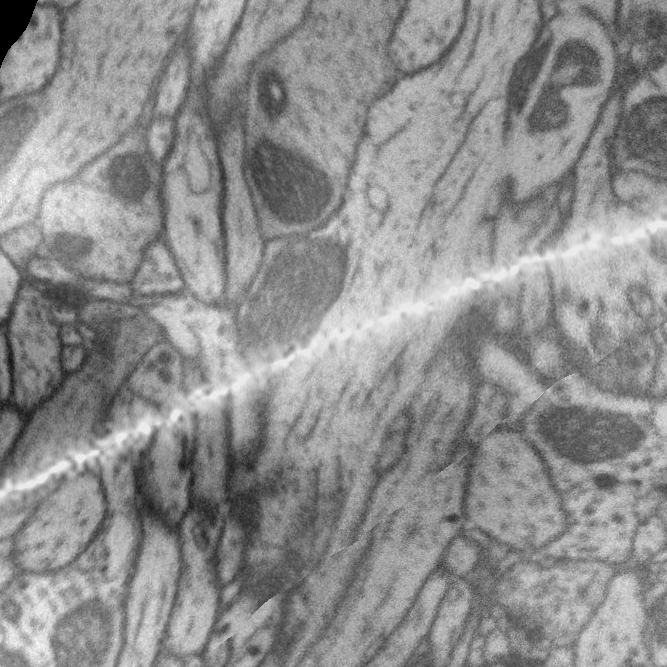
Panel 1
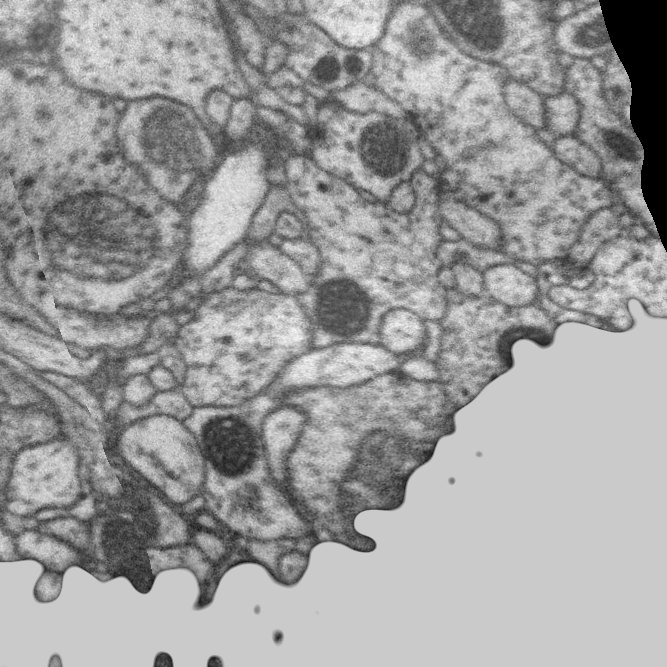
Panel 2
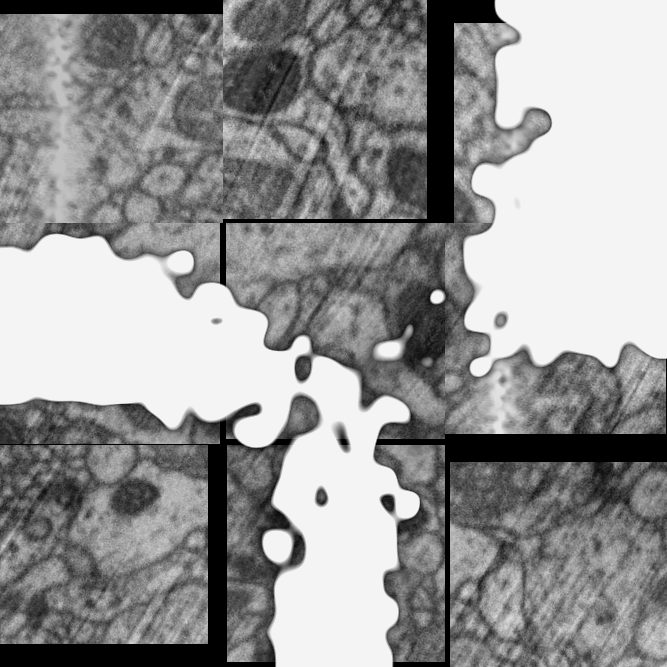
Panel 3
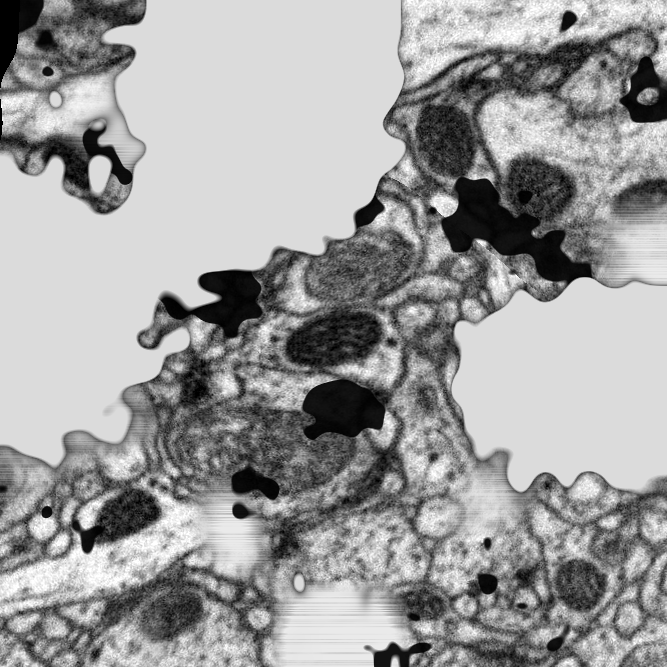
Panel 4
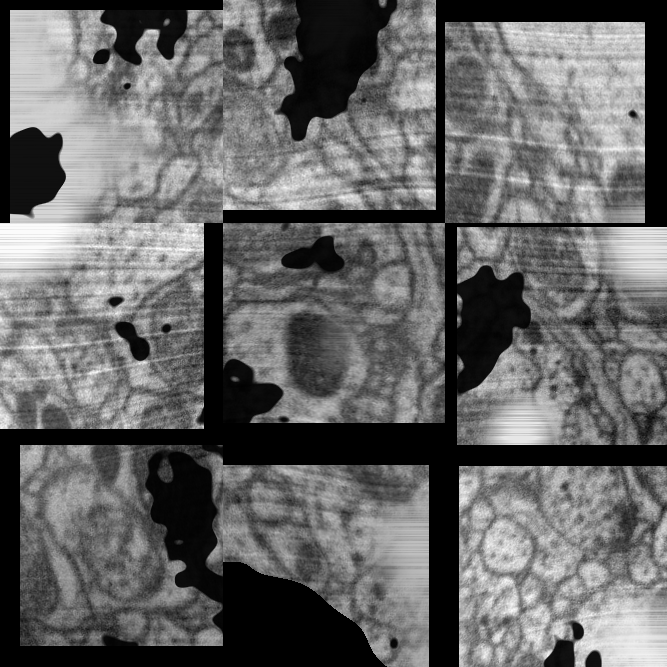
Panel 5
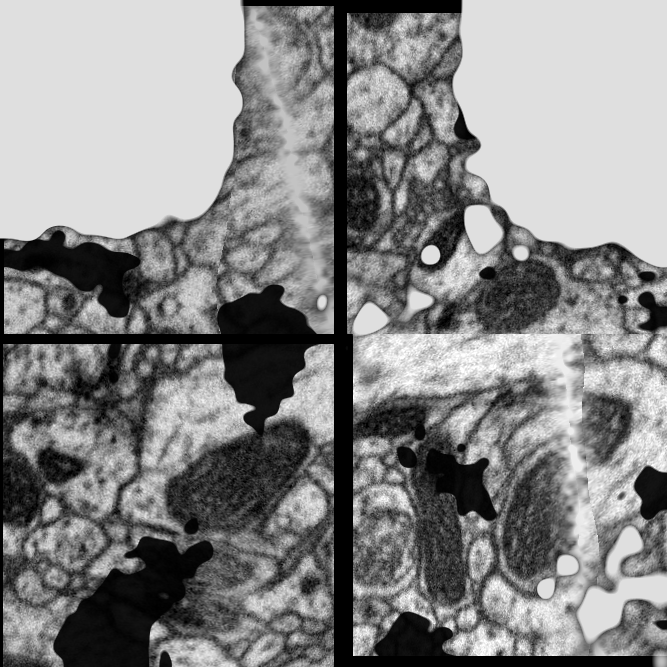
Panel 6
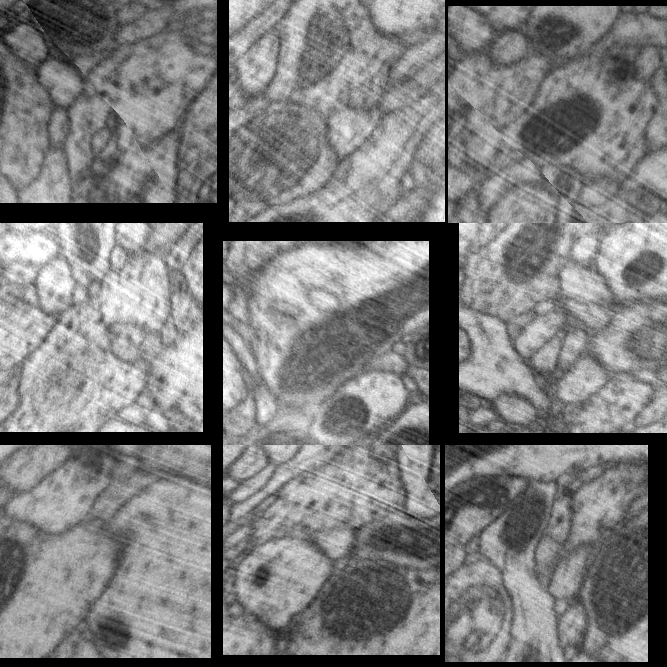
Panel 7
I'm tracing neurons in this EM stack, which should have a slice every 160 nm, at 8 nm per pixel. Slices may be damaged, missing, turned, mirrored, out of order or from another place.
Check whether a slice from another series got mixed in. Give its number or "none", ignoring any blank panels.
1

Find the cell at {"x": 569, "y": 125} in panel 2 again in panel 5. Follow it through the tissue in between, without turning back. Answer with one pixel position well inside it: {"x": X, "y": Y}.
{"x": 266, "y": 500}

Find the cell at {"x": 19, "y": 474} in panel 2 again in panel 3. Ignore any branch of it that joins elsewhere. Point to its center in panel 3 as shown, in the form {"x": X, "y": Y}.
{"x": 347, "y": 320}

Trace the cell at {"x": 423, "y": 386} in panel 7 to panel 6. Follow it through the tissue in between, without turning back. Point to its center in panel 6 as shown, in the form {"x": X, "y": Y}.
{"x": 370, "y": 470}

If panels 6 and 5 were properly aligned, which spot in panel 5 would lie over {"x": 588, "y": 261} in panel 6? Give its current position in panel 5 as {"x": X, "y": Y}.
{"x": 644, "y": 552}

